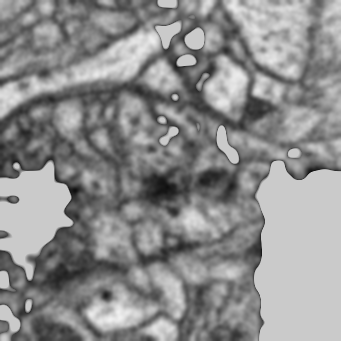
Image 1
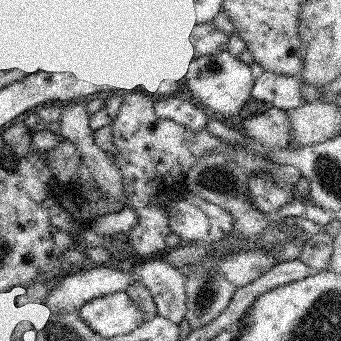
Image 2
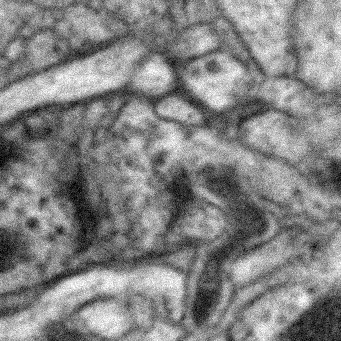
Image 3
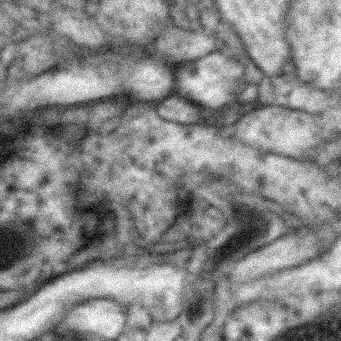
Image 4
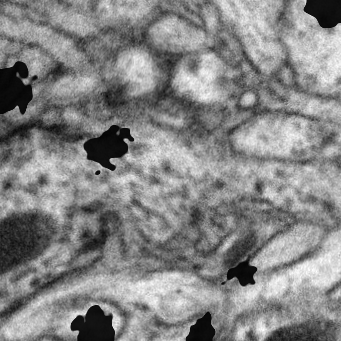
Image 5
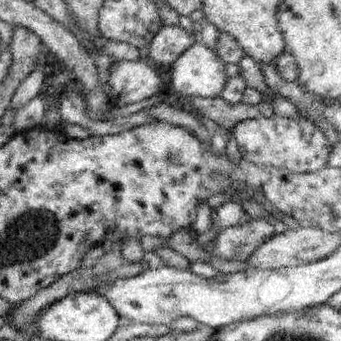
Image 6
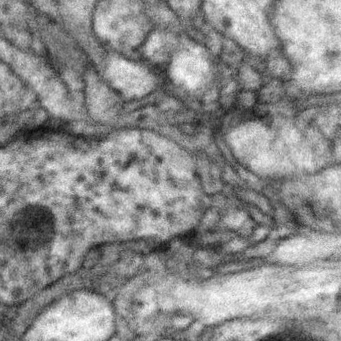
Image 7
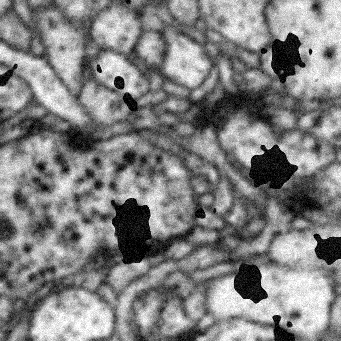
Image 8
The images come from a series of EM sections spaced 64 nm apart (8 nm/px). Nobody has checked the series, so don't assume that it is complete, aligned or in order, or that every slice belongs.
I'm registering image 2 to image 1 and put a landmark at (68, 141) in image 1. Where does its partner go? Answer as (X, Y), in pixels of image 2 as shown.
(72, 139)

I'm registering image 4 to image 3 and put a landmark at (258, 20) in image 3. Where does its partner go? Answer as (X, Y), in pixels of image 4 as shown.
(258, 22)

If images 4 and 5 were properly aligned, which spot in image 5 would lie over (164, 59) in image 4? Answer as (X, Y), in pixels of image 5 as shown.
(164, 47)

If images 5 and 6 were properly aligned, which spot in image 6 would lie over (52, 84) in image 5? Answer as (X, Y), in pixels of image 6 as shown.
(50, 79)

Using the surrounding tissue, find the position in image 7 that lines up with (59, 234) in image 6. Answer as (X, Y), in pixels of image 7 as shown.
(54, 232)

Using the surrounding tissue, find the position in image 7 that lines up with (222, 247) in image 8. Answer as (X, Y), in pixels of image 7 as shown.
(224, 250)

